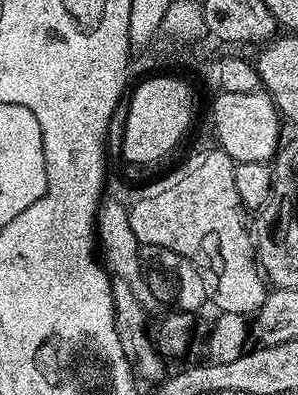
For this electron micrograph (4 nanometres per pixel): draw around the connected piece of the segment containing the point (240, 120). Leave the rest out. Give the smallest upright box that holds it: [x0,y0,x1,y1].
[214,89,280,163]

